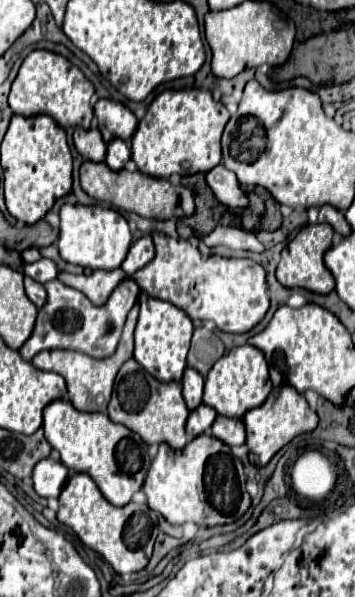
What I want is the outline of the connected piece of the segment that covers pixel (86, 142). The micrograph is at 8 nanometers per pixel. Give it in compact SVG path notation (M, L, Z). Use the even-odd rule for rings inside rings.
M77 128L73 134L73 144L77 148L77 152L91 162L103 162L105 160L105 150L107 144L101 140L101 134L97 132L97 128Z

